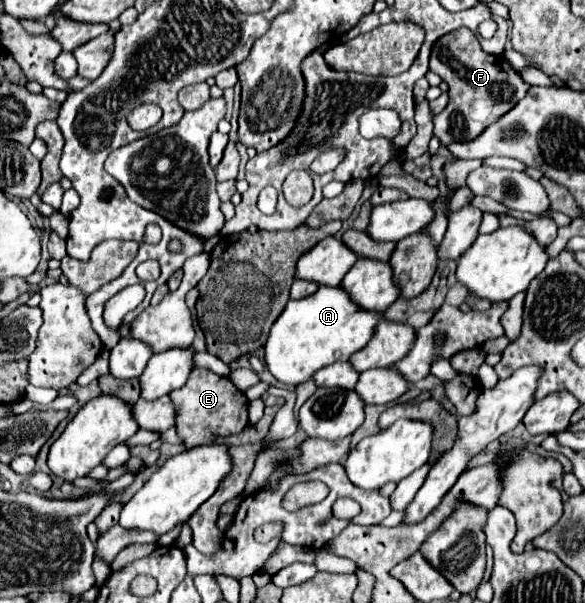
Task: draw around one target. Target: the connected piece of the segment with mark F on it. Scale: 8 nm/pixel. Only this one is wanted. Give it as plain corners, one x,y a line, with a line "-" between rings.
465,27
455,29
435,41
429,69
449,85
449,103
439,115
433,117
433,135
441,141
441,145
475,139
489,123
523,99
529,89
529,85
519,77
505,57
487,55
481,49
475,33

